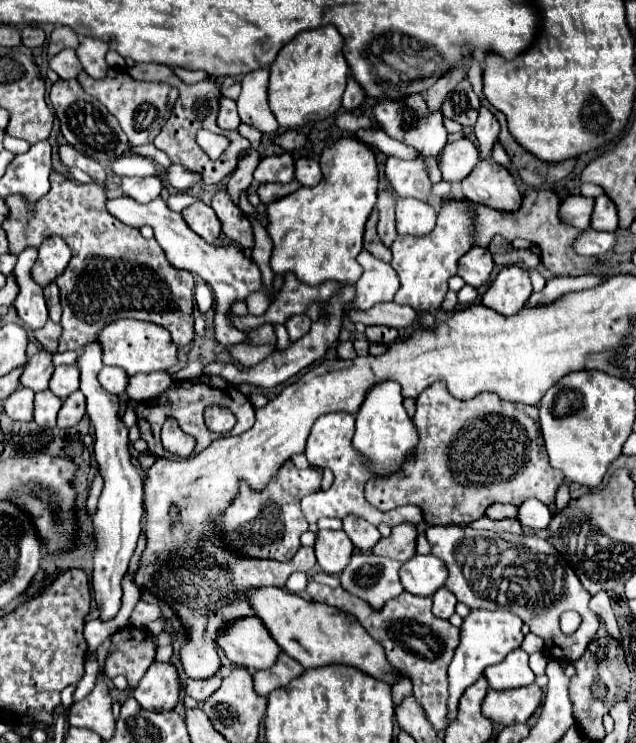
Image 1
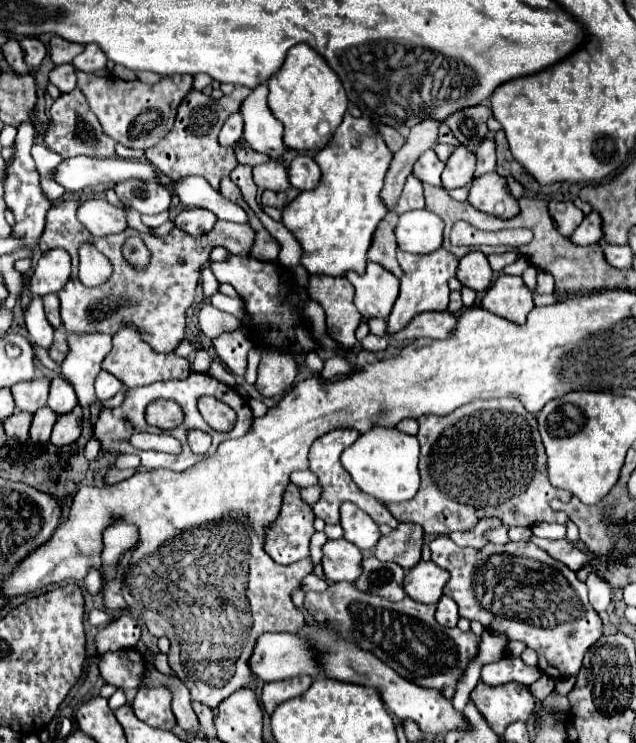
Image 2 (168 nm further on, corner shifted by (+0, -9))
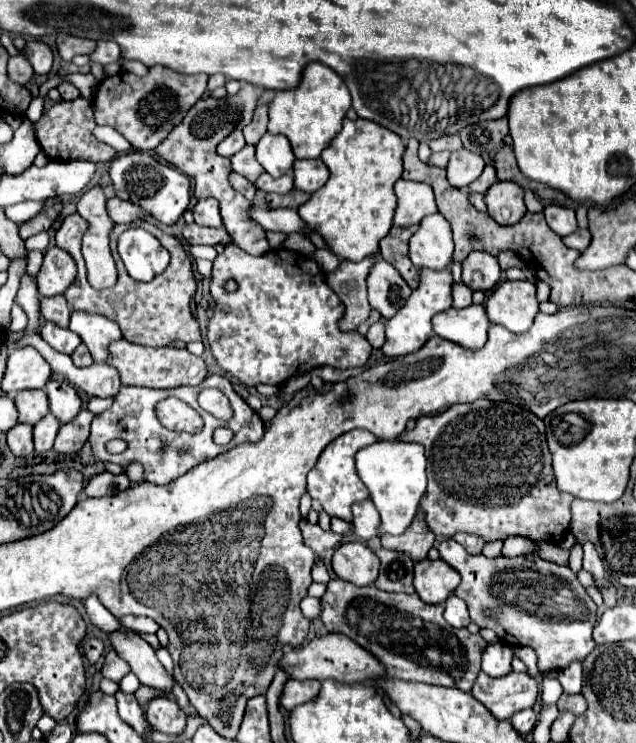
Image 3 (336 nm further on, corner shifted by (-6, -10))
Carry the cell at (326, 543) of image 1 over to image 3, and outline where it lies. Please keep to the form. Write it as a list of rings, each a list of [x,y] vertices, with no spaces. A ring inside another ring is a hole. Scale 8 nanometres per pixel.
[[[344,541],[332,557],[334,573],[354,585],[374,583],[378,577],[378,567],[378,557],[360,541]]]

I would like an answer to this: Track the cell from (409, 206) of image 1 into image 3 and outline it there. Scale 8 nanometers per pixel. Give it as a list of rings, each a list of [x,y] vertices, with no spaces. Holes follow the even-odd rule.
[[[426,215],[410,239],[410,259],[416,267],[442,269],[450,263],[454,251],[450,223],[438,215]]]

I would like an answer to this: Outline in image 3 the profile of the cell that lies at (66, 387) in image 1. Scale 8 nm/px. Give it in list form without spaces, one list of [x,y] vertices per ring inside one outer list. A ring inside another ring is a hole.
[[[50,381],[46,385],[46,393],[50,401],[50,411],[60,423],[68,423],[78,415],[82,401],[78,397],[78,391],[68,381]]]

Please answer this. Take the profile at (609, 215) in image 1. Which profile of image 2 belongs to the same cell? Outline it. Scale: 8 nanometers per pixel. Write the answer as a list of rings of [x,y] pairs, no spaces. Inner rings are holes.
[[[590,212],[570,236],[570,242],[574,242],[576,246],[598,244],[600,240],[602,240],[602,222],[596,212]]]

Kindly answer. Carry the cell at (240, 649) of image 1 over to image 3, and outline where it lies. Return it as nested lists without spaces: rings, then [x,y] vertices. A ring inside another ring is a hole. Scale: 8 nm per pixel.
[[[340,633],[314,637],[308,643],[298,647],[284,645],[278,667],[286,671],[290,679],[318,679],[318,681],[334,679],[340,683],[362,683],[362,681],[370,683],[370,679],[386,675],[384,667],[378,665],[378,659],[374,659],[374,655],[370,655],[368,651],[362,651],[362,647],[358,647],[352,639]]]

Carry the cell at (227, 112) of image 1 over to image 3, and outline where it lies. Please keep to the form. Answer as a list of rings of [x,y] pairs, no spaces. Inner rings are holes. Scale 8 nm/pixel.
[[[234,129],[234,131],[218,145],[218,153],[220,153],[222,157],[232,157],[232,155],[238,153],[244,145],[246,145],[246,141],[244,141],[244,135],[242,135],[242,129]]]

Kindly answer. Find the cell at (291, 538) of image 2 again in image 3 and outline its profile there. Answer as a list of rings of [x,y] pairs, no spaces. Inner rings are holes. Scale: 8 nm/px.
[[[308,519],[300,521],[300,531],[304,535],[304,545],[308,545],[316,555],[324,555],[328,549],[336,547],[342,541],[340,535],[332,531],[324,531],[318,525],[308,523]]]

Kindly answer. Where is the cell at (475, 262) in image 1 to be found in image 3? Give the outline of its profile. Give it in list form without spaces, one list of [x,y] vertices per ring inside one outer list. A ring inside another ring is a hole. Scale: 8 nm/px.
[[[484,251],[470,253],[462,263],[462,281],[472,291],[490,291],[500,279],[500,265],[494,255]]]

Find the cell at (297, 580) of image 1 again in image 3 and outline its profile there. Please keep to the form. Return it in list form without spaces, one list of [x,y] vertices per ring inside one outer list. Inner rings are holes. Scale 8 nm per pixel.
[[[306,597],[306,599],[300,603],[300,609],[302,609],[302,613],[304,613],[308,619],[314,619],[314,617],[318,617],[320,601],[318,601],[316,597]]]

